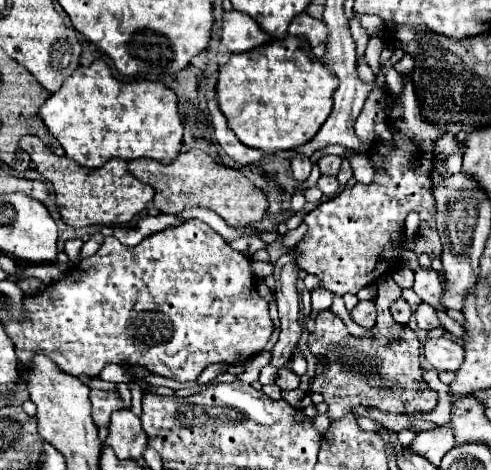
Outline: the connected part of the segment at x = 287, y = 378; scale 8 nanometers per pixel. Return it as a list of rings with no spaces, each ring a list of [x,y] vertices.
[[[280,368],[280,370],[278,370],[278,376],[276,376],[276,384],[278,384],[282,390],[294,390],[294,388],[298,388],[298,384],[300,384],[300,376],[294,374],[294,372],[288,370],[288,368]]]

